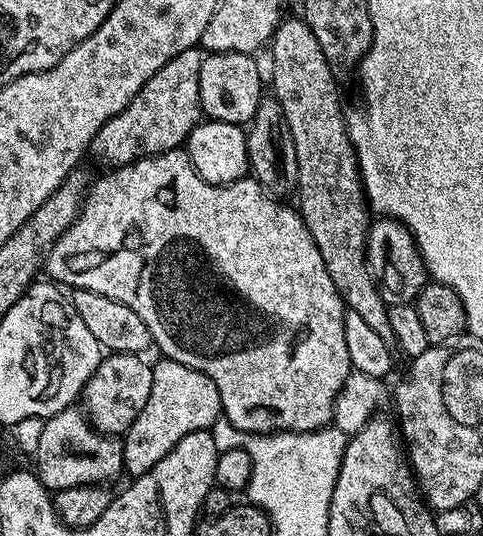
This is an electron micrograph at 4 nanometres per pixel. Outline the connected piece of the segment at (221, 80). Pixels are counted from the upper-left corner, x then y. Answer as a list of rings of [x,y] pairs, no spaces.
[[[214,51],[201,60],[199,71],[199,101],[201,114],[214,123],[252,123],[263,98],[261,92],[261,67],[256,58],[247,53]]]

